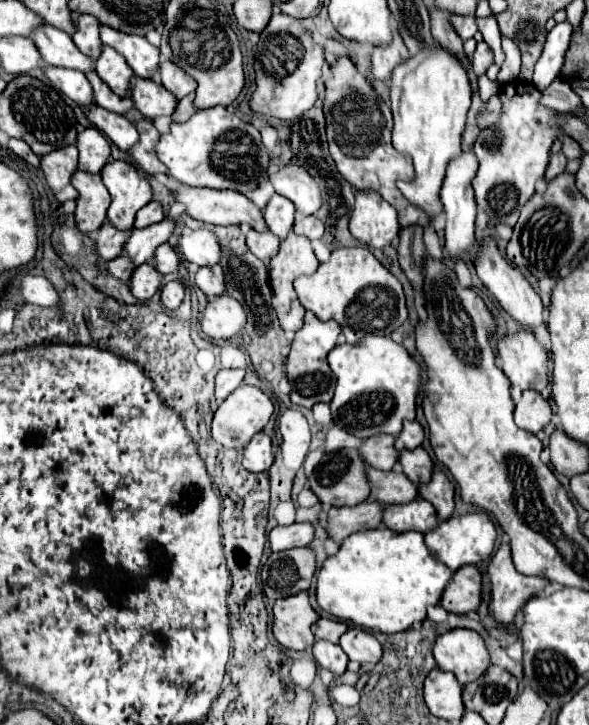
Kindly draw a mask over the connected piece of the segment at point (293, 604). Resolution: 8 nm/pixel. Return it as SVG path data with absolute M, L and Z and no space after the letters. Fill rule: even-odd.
M301 591L297 595L277 599L273 605L275 621L273 635L285 649L309 651L315 643L311 625L319 619L317 611L309 603L309 593Z

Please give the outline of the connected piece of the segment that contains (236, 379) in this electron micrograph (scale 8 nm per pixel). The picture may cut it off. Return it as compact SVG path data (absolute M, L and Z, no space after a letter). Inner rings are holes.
M221 369L217 373L217 385L215 385L215 397L217 401L223 401L231 391L235 391L245 377L245 369Z

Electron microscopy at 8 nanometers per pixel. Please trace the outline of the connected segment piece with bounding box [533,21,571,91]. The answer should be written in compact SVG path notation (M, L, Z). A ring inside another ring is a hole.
M569 21L557 23L545 41L543 53L539 61L535 63L535 73L533 73L533 85L537 89L547 89L559 75L561 75L561 65L565 63L565 51L569 49L569 39L571 39L571 25Z

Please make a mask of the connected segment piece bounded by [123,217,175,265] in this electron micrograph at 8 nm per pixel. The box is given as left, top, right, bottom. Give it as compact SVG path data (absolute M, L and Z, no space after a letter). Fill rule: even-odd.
M165 217L157 225L149 225L145 229L133 229L133 235L125 243L123 253L131 257L135 265L143 265L153 259L153 253L161 243L169 241L173 229L175 229L175 221L169 217Z

